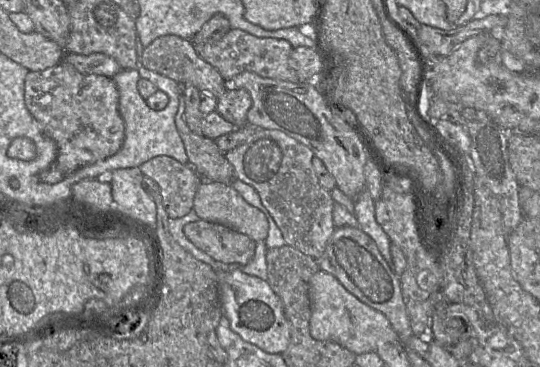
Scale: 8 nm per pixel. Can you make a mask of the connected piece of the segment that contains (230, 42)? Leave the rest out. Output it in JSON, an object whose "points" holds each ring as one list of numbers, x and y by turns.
{"points":[[230,29,219,41,196,44,194,47,197,54,217,69,226,82,249,71,264,78,300,83,296,72,288,64,293,47,287,40,256,37,241,29]]}

